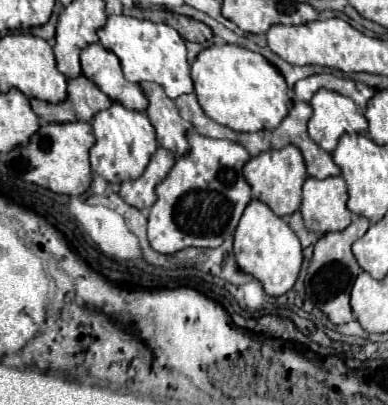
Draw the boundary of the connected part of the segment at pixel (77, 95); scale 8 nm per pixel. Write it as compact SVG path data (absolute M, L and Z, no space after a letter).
M85 76L71 78L67 82L67 100L59 104L47 104L43 100L31 98L33 112L45 122L91 122L95 112L111 106L111 100Z

